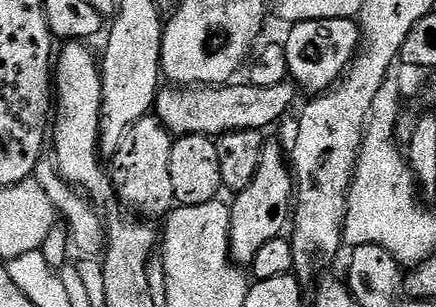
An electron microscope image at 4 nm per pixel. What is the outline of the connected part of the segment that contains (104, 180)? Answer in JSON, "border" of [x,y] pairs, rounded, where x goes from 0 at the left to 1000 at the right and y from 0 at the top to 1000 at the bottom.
{"border":[[[158,130],[138,153],[126,189],[126,381],[117,397],[117,489],[119,511],[140,580],[179,609],[188,632],[202,638],[216,661],[261,655],[264,622],[259,583],[243,531],[232,508],[232,329],[236,326],[236,274],[232,270],[232,221],[225,179],[202,163],[197,140],[186,130]]]}

